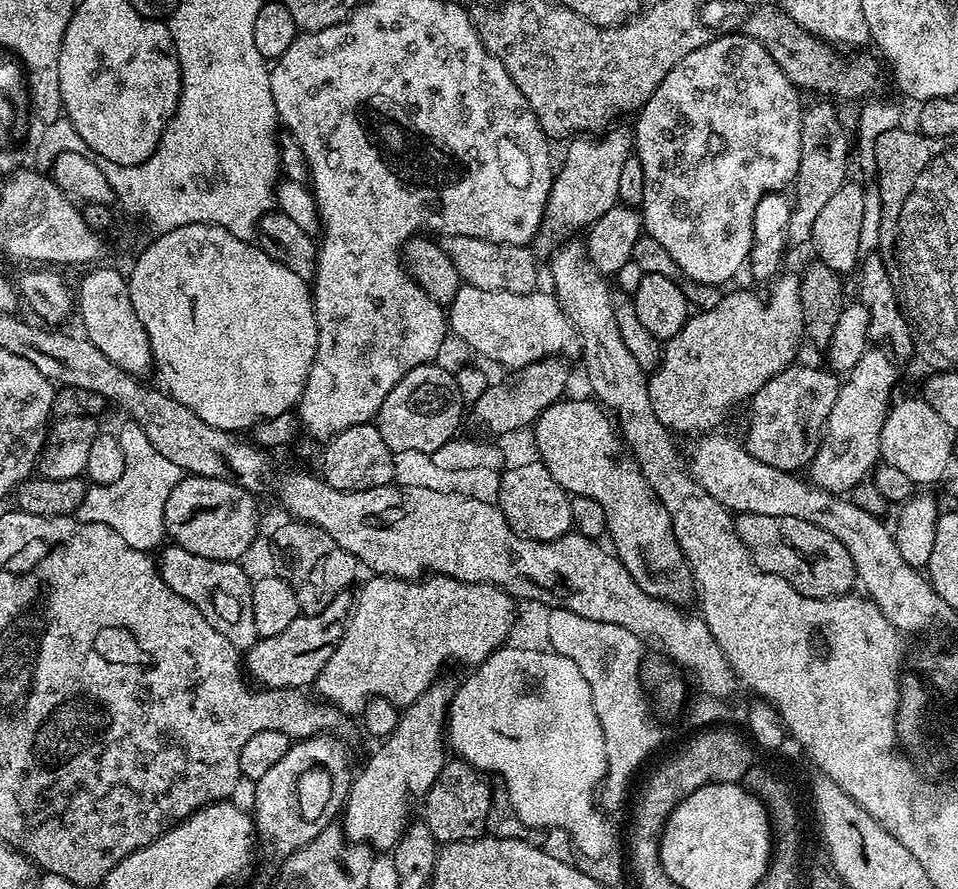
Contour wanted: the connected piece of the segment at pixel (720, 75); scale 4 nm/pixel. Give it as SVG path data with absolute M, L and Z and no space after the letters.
M720 34L706 46L694 50L694 54L686 54L666 78L654 90L654 94L644 103L635 117L634 127L634 155L642 162L642 170L646 173L646 194L642 205L642 228L647 235L653 236L674 258L683 277L689 276L692 284L714 284L724 286L727 280L732 280L740 272L740 267L749 263L752 255L752 239L754 238L754 210L758 210L758 202L771 192L787 189L795 181L798 162L800 161L800 104L801 93L796 85L782 74L778 62L770 58L770 54L751 36L743 34Z

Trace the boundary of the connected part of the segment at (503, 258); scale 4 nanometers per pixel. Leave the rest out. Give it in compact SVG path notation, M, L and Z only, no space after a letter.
M466 234L446 236L439 241L442 250L452 262L454 270L458 270L464 284L474 286L478 290L498 290L510 294L526 294L537 291L536 260L538 256L531 247L522 244L503 244L490 242L482 238L470 238Z

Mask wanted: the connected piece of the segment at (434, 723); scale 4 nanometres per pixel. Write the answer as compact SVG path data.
M447 678L435 680L413 704L407 705L400 712L396 728L383 742L376 744L376 753L365 762L361 772L359 769L355 773L352 788L348 791L348 802L342 813L344 834L351 843L365 844L377 853L388 854L404 837L404 831L408 829L410 823L408 811L412 808L412 796L417 798L427 796L430 786L434 786L438 774L445 766L444 744L446 748L448 707L452 704L457 687L457 681Z

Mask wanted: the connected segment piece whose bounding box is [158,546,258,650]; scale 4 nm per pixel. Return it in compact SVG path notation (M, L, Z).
M171 546L158 556L160 576L182 598L186 598L210 621L214 630L222 634L237 650L247 650L256 643L258 637L254 626L254 606L252 605L253 581L230 560L211 560L179 546Z

